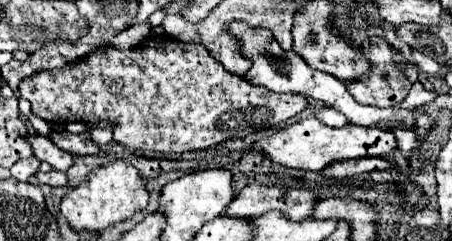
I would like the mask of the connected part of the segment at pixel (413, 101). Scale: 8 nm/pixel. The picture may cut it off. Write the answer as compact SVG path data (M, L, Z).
M416 82L416 86L412 86L412 90L410 90L410 94L408 94L408 98L406 98L406 102L404 104L398 104L398 108L418 108L418 106L422 106L422 104L426 104L426 102L432 102L432 100L436 100L436 92L430 92L430 90L424 90L422 88L422 84L420 82Z

